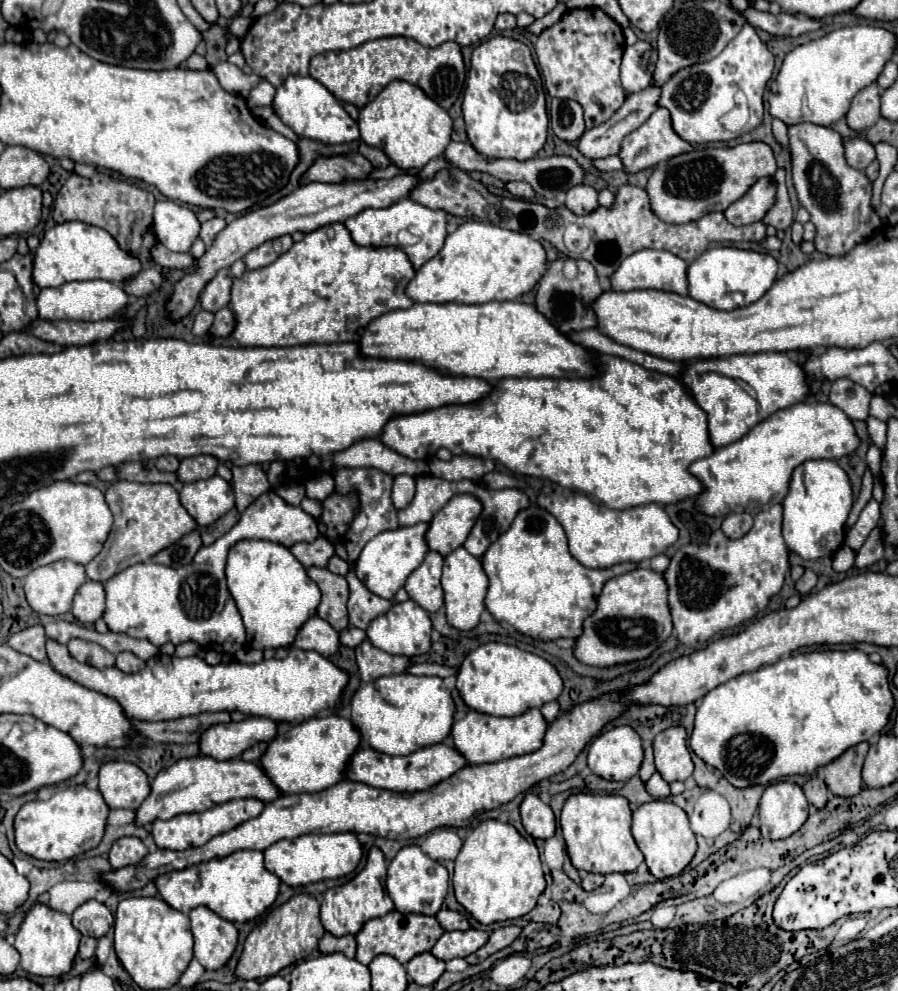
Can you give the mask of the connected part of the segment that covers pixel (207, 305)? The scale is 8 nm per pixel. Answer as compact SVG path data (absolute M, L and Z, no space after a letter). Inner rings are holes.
M220 270L204 288L202 292L202 308L208 312L218 312L230 304L230 288L232 288L232 274L230 270Z

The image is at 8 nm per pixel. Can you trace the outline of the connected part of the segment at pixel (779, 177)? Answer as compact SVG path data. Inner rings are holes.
M780 168L774 175L777 185L776 202L764 216L764 224L772 224L776 230L788 230L794 222L794 209L786 194L786 172Z

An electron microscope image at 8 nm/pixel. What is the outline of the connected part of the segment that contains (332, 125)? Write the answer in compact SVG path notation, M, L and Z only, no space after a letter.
M288 76L284 84L278 86L272 108L278 118L302 138L320 140L324 144L346 144L360 138L358 124L348 116L344 106L312 76Z

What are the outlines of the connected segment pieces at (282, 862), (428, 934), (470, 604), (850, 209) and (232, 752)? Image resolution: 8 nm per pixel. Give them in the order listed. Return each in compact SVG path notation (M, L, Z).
M354 832L344 834L304 834L292 840L278 840L270 848L264 850L266 868L276 874L284 884L288 886L304 886L328 878L342 878L352 874L360 860L362 860L364 848L358 842L358 836Z
M392 910L386 916L368 920L362 926L362 930L356 934L356 942L358 942L356 960L362 962L362 964L370 964L374 956L378 956L378 954L390 954L390 956L394 956L398 962L402 962L406 966L414 956L418 956L422 952L430 952L432 946L436 944L436 940L442 934L444 934L444 930L440 928L440 924L432 916L400 914L400 912Z
M456 548L446 556L444 574L442 574L442 588L446 592L446 618L448 624L458 630L472 630L478 626L480 616L484 612L484 596L488 590L488 576L482 568L482 562L472 556L464 548Z
M794 124L788 126L790 154L792 154L792 180L800 206L810 212L810 222L816 226L816 250L828 256L844 256L856 244L872 238L882 220L870 208L872 184L864 172L854 170L844 160L842 136L818 124Z
M250 716L242 722L216 724L200 738L200 750L204 756L216 760L230 760L242 756L244 750L258 742L270 742L276 736L276 722L270 718Z

